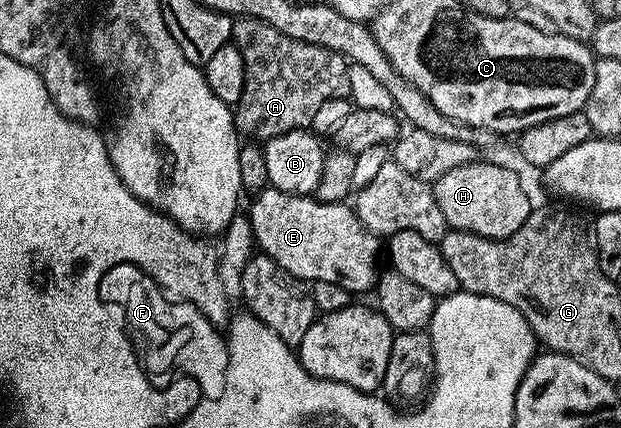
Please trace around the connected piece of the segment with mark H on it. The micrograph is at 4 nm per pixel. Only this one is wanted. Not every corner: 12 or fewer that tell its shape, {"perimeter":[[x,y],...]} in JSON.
{"perimeter":[[478,159],[432,182],[446,226],[515,235],[531,212],[507,166]]}

